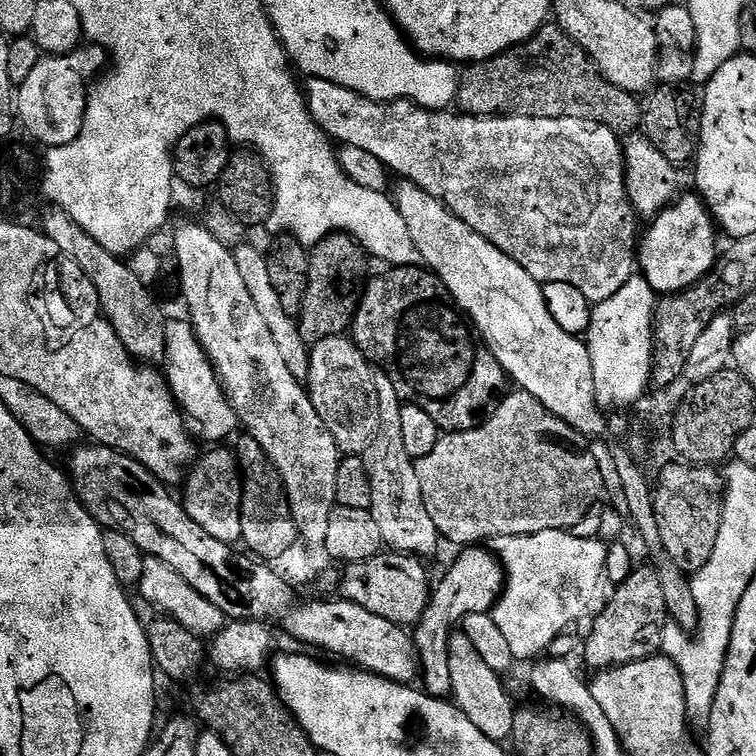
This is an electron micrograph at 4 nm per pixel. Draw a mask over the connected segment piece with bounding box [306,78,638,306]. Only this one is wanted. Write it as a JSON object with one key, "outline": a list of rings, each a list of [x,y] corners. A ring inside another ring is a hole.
{"outline":[[[311,78],[306,84],[306,99],[308,101],[308,112],[314,118],[314,122],[328,135],[337,145],[358,146],[358,150],[366,150],[378,158],[388,168],[389,173],[397,177],[414,182],[422,190],[426,190],[434,198],[438,198],[447,206],[452,213],[466,226],[470,226],[482,238],[486,238],[498,250],[502,250],[526,274],[530,274],[541,285],[554,282],[566,282],[576,286],[585,295],[592,306],[606,302],[606,298],[614,298],[622,286],[637,271],[636,248],[638,252],[638,232],[636,236],[636,223],[638,217],[632,209],[628,200],[628,183],[624,177],[624,150],[622,140],[617,133],[611,132],[604,124],[586,122],[578,118],[526,118],[525,116],[470,116],[457,114],[452,110],[433,110],[421,108],[420,105],[412,103],[411,100],[389,100],[381,102],[360,96],[354,90],[346,86],[338,86],[334,82],[326,82],[322,78]]]}

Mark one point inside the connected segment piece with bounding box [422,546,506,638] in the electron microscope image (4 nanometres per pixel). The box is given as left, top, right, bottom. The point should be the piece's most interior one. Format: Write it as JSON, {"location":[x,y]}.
{"location":[474,581]}

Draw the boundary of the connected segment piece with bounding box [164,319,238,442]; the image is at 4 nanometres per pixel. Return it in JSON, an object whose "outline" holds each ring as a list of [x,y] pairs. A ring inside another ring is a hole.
{"outline":[[[183,319],[165,323],[166,330],[166,379],[172,395],[176,398],[176,403],[189,417],[192,416],[200,423],[200,432],[212,442],[224,442],[228,435],[235,428],[238,428],[236,412],[232,408],[228,397],[224,395],[223,387],[216,371],[212,368],[212,363],[204,352],[204,347],[194,339],[191,323]],[[192,415],[192,416],[191,416]]]}

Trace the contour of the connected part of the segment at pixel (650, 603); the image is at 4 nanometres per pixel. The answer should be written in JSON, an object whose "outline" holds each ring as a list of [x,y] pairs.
{"outline":[[[651,567],[629,571],[623,582],[615,585],[608,605],[595,614],[593,632],[583,641],[584,660],[592,670],[616,668],[620,664],[633,664],[649,660],[664,646],[663,631],[669,619],[666,598],[662,598],[662,582]]]}

